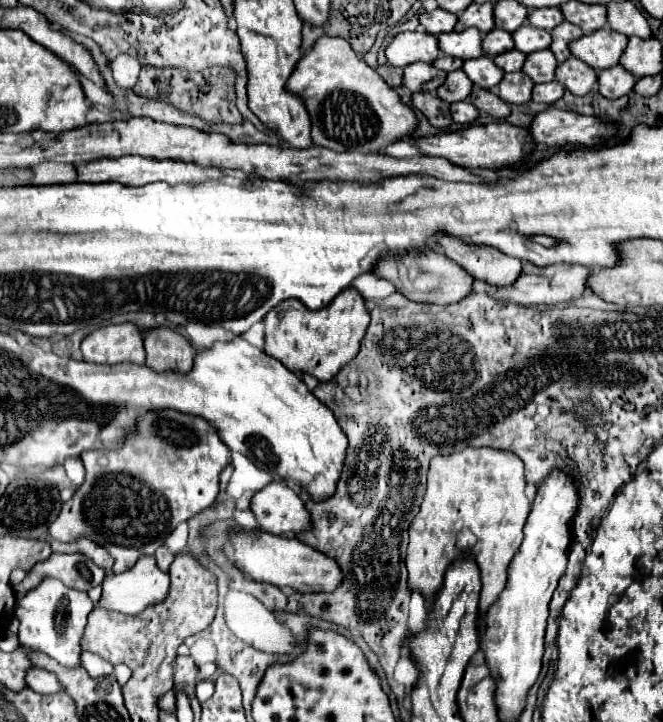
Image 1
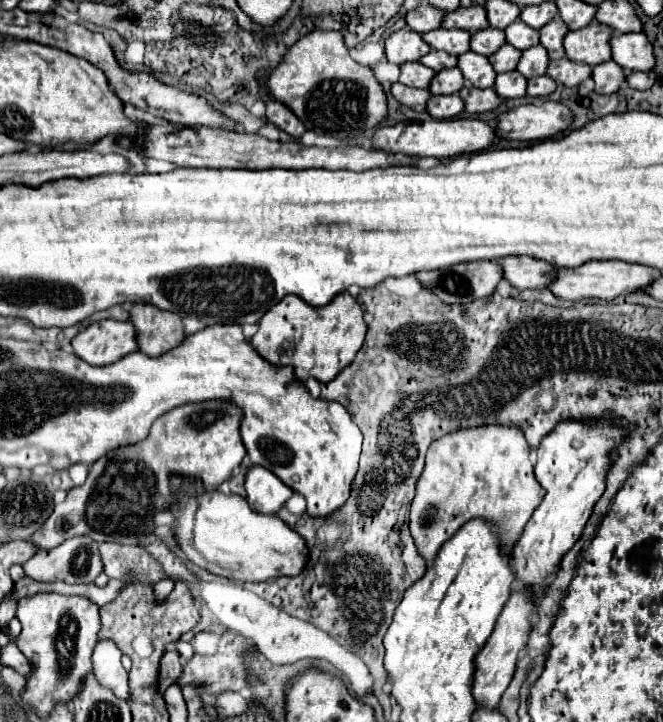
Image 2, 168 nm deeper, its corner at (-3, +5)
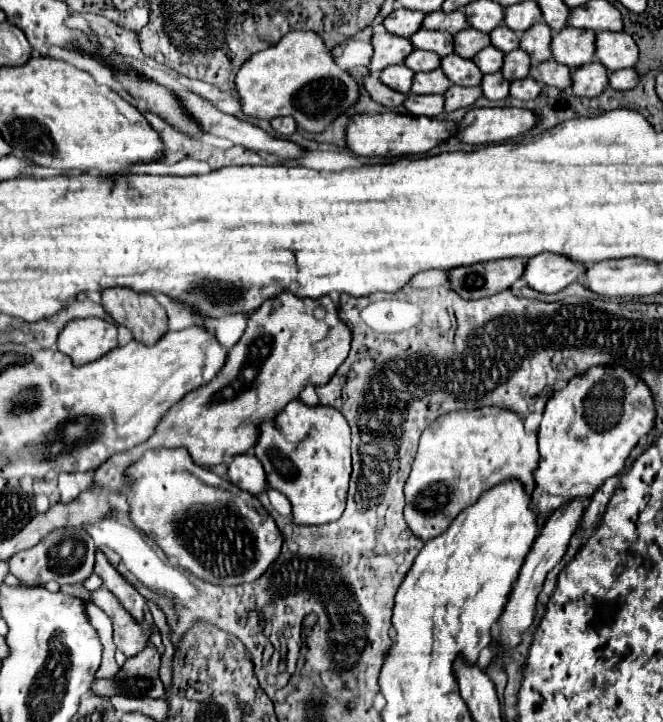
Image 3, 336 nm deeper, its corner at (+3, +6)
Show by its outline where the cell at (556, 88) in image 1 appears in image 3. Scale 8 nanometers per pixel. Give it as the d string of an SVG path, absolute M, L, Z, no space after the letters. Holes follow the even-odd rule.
M528 75L520 81L512 81L510 83L510 97L516 97L520 101L530 101L530 99L536 99L540 95L540 85Z

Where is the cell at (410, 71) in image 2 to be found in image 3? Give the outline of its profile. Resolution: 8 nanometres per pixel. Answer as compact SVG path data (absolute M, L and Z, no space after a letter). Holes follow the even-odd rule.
M392 65L392 67L386 67L380 75L380 81L388 87L392 87L394 91L398 93L404 93L408 95L410 93L410 87L412 87L412 77L414 73L406 67L406 65Z

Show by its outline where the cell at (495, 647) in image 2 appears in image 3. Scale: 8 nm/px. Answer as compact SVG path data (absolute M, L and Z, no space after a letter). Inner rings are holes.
M578 497L576 501L570 501L568 505L562 505L560 509L556 509L542 525L542 531L538 535L538 539L534 541L524 565L522 565L522 571L520 571L520 577L512 589L512 595L504 607L504 615L500 617L500 623L502 623L502 635L498 637L498 641L504 645L504 647L514 647L520 643L520 635L530 627L532 623L532 617L534 617L534 607L536 607L536 597L538 593L542 591L542 583L546 579L546 573L564 557L566 549L568 549L568 541L572 537L572 533L578 529L580 525L580 517L584 515L584 509L586 509L586 497Z

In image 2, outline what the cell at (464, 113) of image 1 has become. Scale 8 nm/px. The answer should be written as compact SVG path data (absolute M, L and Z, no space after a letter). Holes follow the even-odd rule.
M458 94L432 96L428 102L428 112L432 118L456 118L464 112L464 102Z

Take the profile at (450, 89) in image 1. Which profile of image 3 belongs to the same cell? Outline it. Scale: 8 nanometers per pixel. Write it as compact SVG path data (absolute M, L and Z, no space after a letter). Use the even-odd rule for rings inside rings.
M434 69L430 73L416 73L414 83L412 83L412 93L446 93L450 87L448 77L444 75L442 69Z

